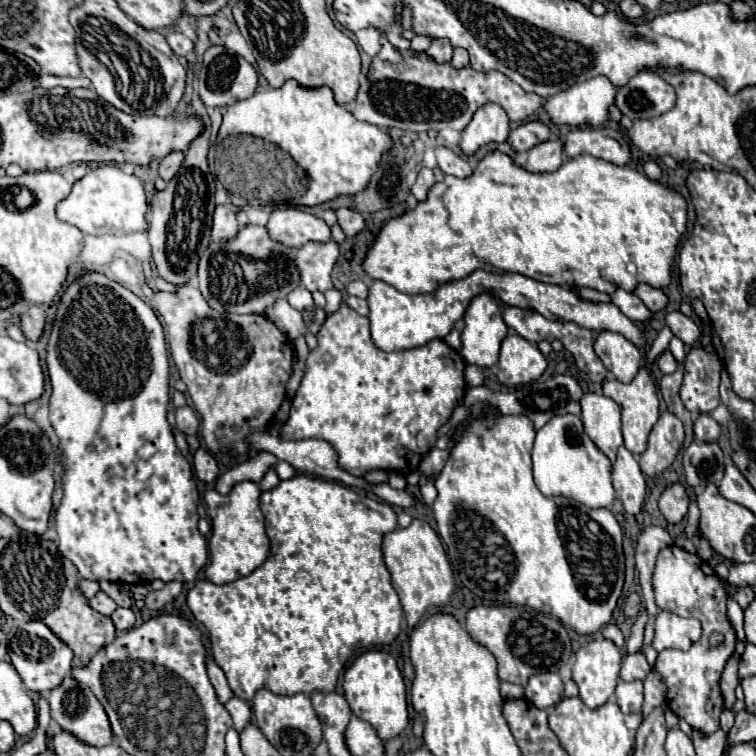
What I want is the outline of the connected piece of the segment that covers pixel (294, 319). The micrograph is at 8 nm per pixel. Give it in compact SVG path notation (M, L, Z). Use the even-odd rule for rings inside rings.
M277 299L277 303L273 303L271 307L267 307L263 311L263 315L269 319L269 321L275 321L277 329L283 331L289 339L297 339L299 335L305 335L309 331L317 333L317 323L307 327L301 313L297 309L293 309L285 299Z

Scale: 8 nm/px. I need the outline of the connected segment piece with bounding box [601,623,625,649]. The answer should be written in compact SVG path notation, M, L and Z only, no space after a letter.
M611 623L611 625L607 625L607 627L605 627L605 629L601 631L601 633L603 633L603 637L605 637L605 639L613 641L613 643L615 643L615 645L617 645L619 649L621 649L621 647L625 645L625 639L623 639L623 633L619 631L619 627L617 627L617 625L613 625L613 623Z

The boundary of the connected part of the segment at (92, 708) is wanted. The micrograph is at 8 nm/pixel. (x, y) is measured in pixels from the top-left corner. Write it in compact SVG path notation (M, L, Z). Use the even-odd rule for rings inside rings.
M67 675L63 679L63 683L51 691L49 705L51 705L53 721L63 731L69 731L71 735L75 735L81 743L91 745L91 747L103 747L103 745L113 743L113 733L111 733L111 725L109 725L109 719L105 715L105 709L101 707L101 703L93 695L93 691L89 691L89 687L77 683L71 675ZM81 709L85 709L85 711L81 713Z

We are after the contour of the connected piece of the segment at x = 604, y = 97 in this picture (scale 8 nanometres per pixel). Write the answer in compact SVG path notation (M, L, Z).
M605 77L587 79L573 87L547 97L543 109L553 125L599 127L609 115L607 107L615 101L615 87Z

